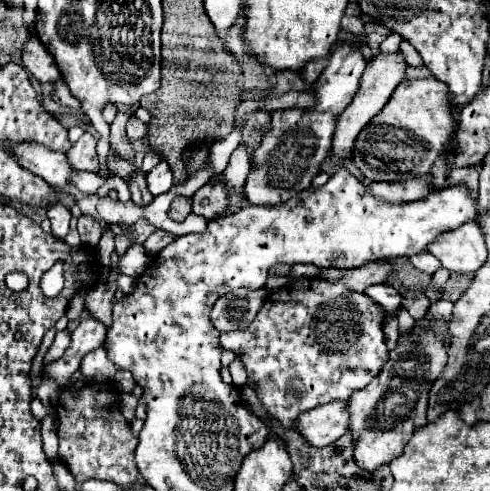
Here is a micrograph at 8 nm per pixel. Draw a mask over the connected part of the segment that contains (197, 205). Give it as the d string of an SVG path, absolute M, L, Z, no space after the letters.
M225 181L203 185L193 195L193 213L205 219L229 215L229 191L225 187Z

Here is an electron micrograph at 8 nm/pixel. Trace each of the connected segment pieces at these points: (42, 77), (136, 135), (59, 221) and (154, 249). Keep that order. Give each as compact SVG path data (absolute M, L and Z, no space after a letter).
M31 35L31 39L25 43L21 61L25 69L33 73L39 83L55 83L55 79L59 77L59 69L55 67L55 61L51 59L47 49L39 43L35 35Z
M131 117L129 123L127 123L125 133L127 133L127 139L129 139L129 141L141 139L141 137L145 137L145 133L147 133L147 125L141 123L137 117Z
M51 201L47 205L47 219L51 221L53 235L59 239L65 239L65 235L69 233L69 219L71 219L69 209L59 201Z
M157 229L157 231L151 233L151 237L143 243L143 247L145 247L149 253L159 253L163 247L167 247L167 245L173 243L173 241L175 241L175 235L173 235L173 233Z

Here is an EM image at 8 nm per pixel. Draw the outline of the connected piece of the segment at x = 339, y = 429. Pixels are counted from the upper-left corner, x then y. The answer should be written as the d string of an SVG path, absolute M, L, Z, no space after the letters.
M327 403L295 419L295 429L313 447L325 447L347 433L347 403Z

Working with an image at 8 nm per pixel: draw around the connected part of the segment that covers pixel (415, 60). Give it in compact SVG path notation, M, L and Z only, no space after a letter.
M401 41L401 47L403 51L407 51L407 64L414 67L421 67L424 65L423 60L419 53L415 51L415 47L411 47L411 43L407 41Z

